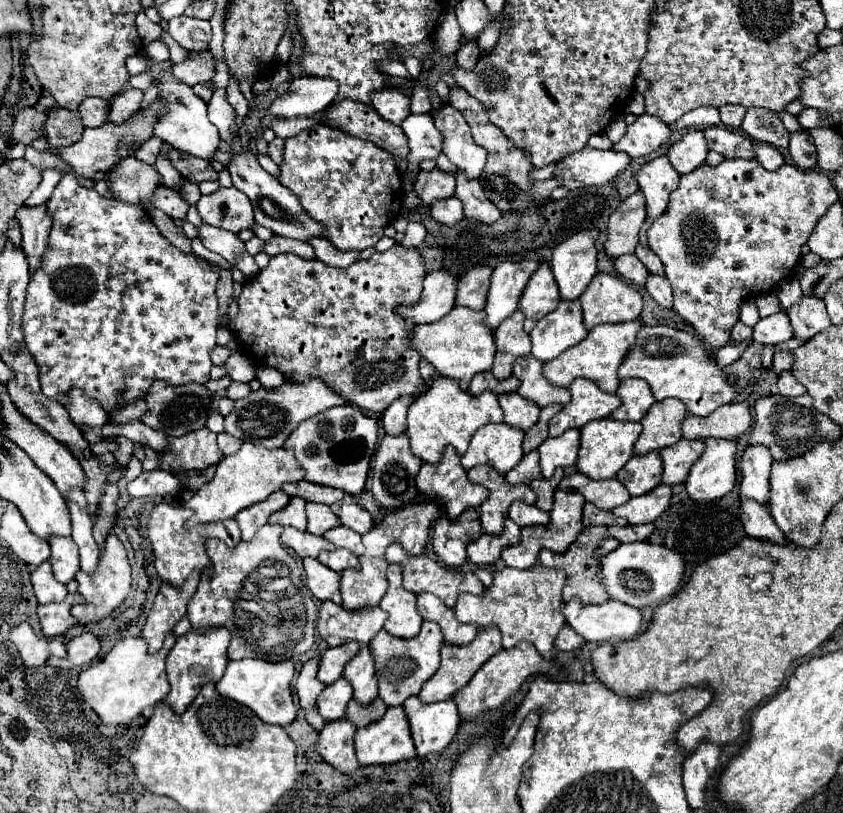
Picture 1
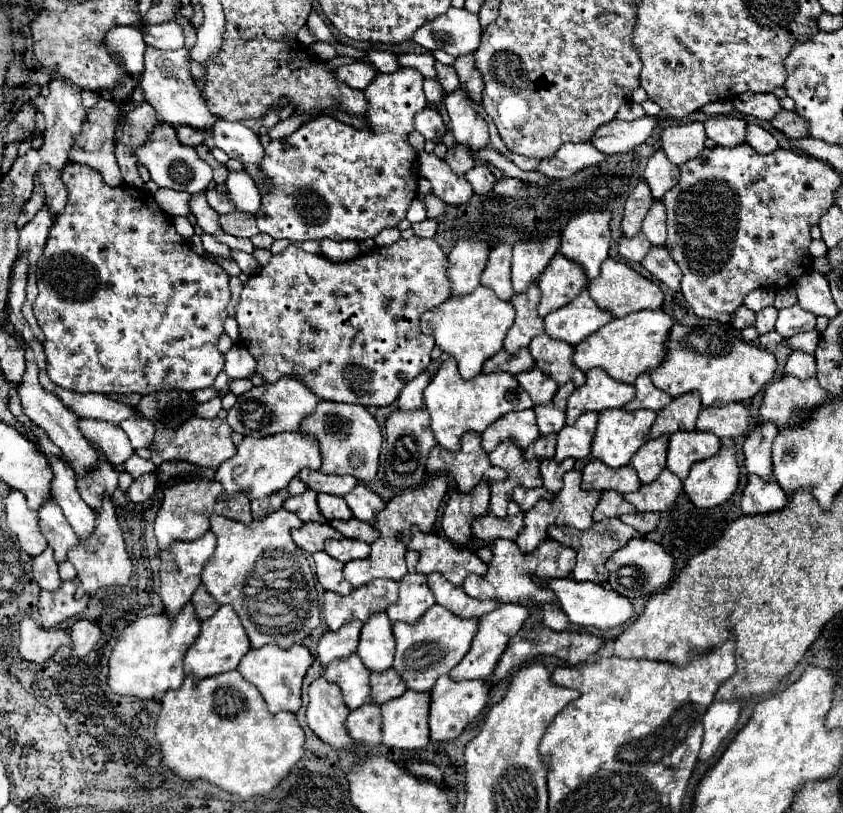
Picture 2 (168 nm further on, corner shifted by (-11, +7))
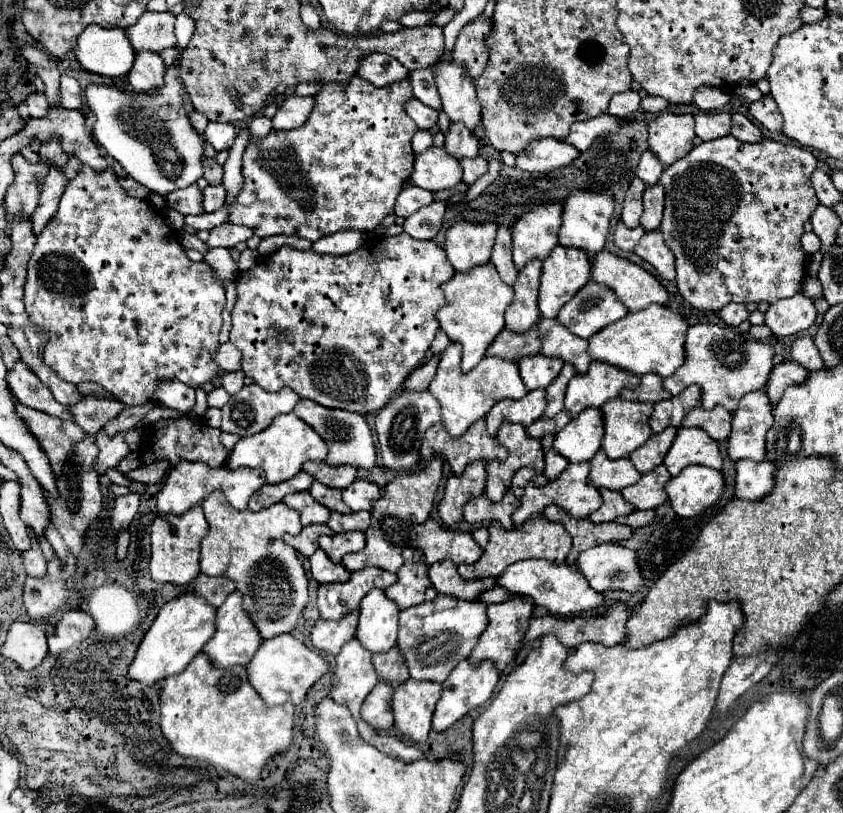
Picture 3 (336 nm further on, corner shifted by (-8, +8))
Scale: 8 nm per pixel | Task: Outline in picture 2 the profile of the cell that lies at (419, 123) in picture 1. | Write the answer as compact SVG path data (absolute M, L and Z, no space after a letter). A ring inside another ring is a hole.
M424 108L416 114L416 130L426 140L440 140L446 132L446 126L442 122L442 116L434 108Z

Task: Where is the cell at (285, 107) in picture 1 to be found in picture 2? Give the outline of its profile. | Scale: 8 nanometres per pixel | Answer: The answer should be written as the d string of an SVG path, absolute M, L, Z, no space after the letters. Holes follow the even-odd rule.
M352 62L352 64L344 64L344 66L338 66L334 70L334 74L338 76L340 82L348 84L350 88L358 88L358 90L364 90L378 74L378 70L374 70L370 64L366 62Z

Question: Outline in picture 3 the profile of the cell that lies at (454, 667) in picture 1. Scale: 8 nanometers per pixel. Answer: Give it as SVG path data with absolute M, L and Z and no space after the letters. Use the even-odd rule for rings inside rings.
M517 597L517 599L509 599L505 603L493 603L493 605L487 605L487 617L489 617L489 625L487 629L483 631L483 635L479 637L479 643L475 645L475 649L471 651L471 655L467 657L467 661L471 665L481 665L485 661L491 661L495 665L497 671L503 671L517 655L517 647L527 631L527 621L533 613L533 599L529 597Z

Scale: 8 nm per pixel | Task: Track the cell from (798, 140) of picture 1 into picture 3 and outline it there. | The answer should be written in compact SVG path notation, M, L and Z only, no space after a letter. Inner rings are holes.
M765 95L763 99L751 103L749 113L751 113L763 127L767 127L771 133L781 133L781 129L783 129L783 119L781 119L781 113L777 111L777 105L775 105L775 101L773 101L771 95Z

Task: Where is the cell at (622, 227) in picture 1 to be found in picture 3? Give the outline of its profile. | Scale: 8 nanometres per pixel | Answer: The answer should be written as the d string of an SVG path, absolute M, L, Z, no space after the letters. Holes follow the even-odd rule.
M633 179L631 187L625 193L625 203L623 203L623 213L621 213L621 221L629 227L635 229L639 225L639 217L643 213L643 191L645 191L645 183L641 179Z

